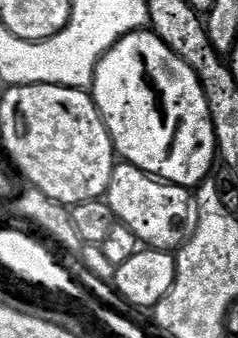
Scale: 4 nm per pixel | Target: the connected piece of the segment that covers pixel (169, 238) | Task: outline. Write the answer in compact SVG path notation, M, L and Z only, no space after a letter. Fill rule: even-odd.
M121 162L118 163L117 167L113 169L113 173L111 174L111 182L109 183L107 199L109 201L109 205L111 206L111 210L117 216L118 225L120 225L122 229L125 227L127 231L134 232L134 234L142 240L142 245L151 248L158 248L158 250L161 252L173 252L174 250L180 248L181 245L185 244L191 237L193 237L193 231L197 228L197 202L194 193L190 191L190 189L180 188L180 186L177 184L166 184L152 176L149 176L143 170L136 168L134 164Z

